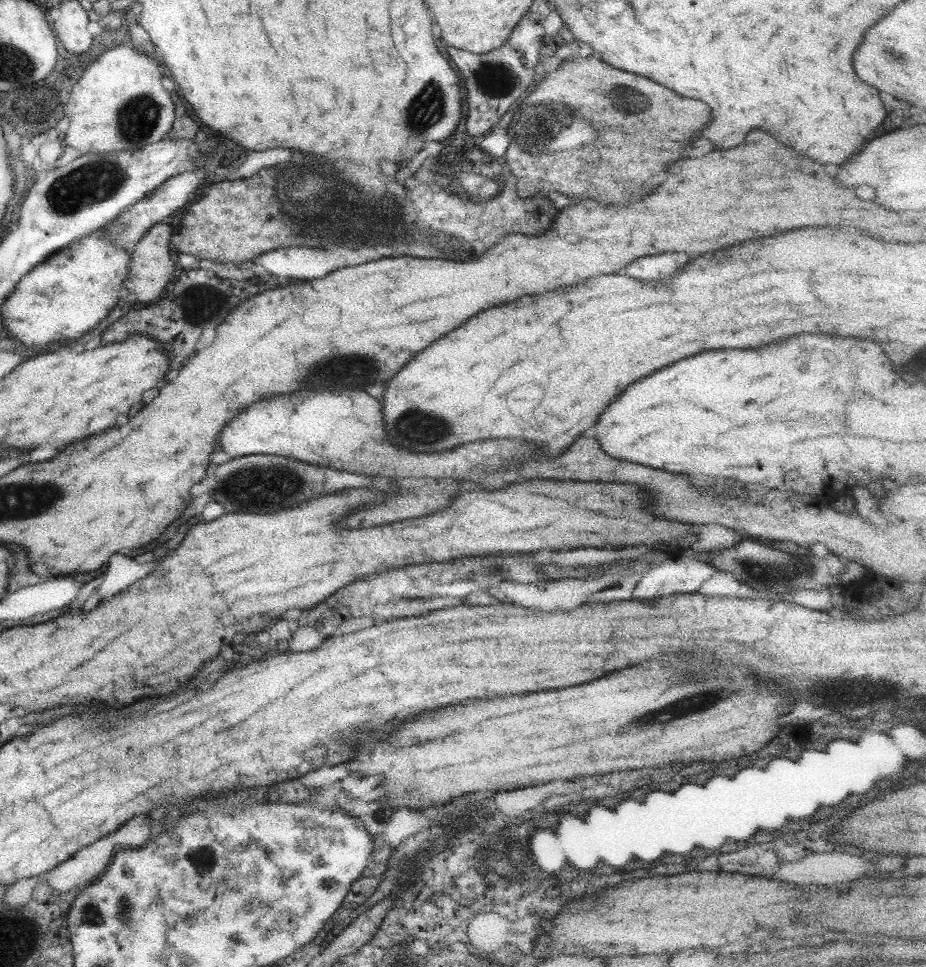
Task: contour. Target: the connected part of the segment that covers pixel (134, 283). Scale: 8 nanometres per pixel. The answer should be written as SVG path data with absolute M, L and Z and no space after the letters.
M155 223L149 230L146 230L135 245L129 247L130 269L123 281L123 286L124 290L135 294L139 302L157 300L169 282L169 274L175 268L169 257L171 256L169 254L171 230L173 230L171 226L165 223Z

